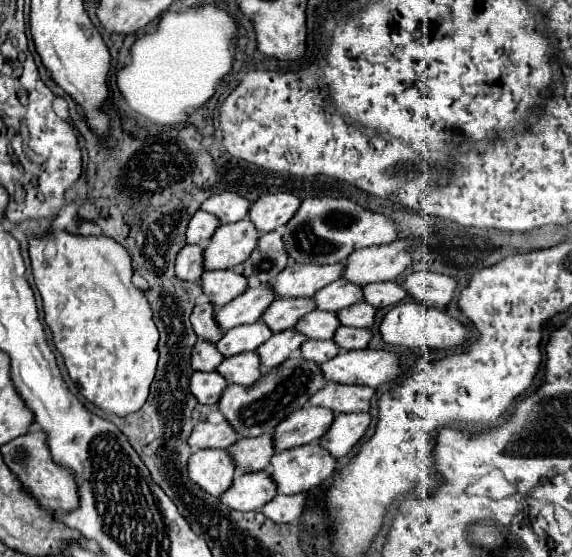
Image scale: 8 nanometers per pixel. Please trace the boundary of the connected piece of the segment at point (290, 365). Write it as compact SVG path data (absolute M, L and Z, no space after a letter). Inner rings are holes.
M294 351L280 367L268 373L270 375L266 377L264 385L256 383L252 387L242 387L230 383L218 401L220 413L240 437L258 437L262 433L272 433L274 427L290 415L290 411L298 411L300 407L304 407L306 401L326 383L320 367L302 359L298 351Z

